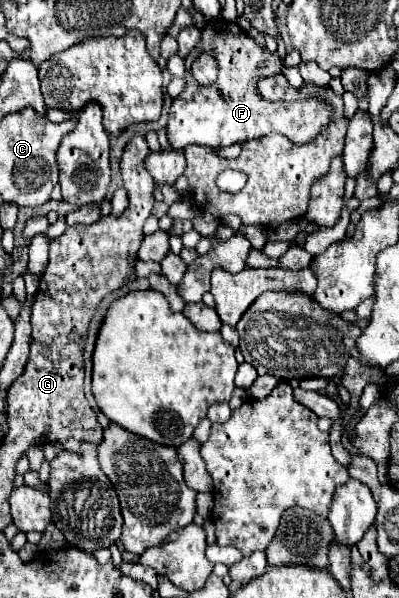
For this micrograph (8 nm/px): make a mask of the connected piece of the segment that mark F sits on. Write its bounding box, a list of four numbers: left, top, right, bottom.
[168,19,330,149]

